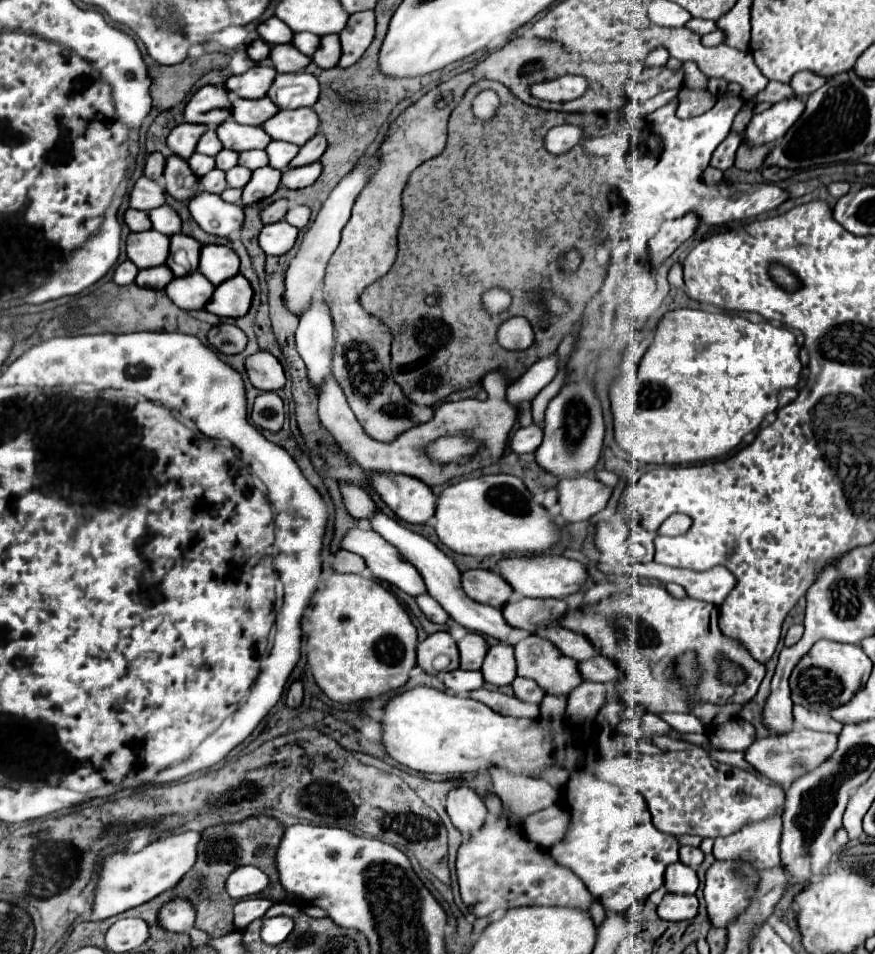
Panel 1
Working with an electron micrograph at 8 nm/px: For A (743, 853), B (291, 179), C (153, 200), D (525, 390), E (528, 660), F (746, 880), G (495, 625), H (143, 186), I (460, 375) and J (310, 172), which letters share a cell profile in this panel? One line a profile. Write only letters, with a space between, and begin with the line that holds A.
A
B J
C H
D
E
F
G
I

